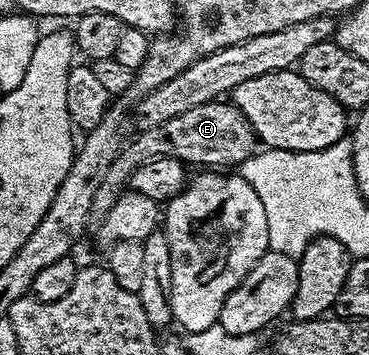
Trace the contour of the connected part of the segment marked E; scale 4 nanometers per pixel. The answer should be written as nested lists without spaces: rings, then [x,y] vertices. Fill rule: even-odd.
[[[225,99],[208,101],[199,107],[191,107],[191,111],[183,111],[183,115],[175,115],[175,119],[167,119],[167,123],[159,123],[159,127],[142,129],[136,134],[134,141],[129,141],[118,148],[111,167],[107,167],[107,175],[103,175],[103,183],[99,183],[99,191],[95,191],[93,208],[104,215],[121,197],[129,182],[129,177],[145,161],[156,161],[159,157],[174,157],[186,166],[197,167],[239,167],[248,157],[252,157],[259,149],[259,138],[252,125],[236,105]]]

